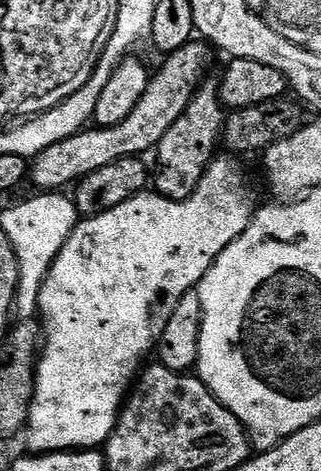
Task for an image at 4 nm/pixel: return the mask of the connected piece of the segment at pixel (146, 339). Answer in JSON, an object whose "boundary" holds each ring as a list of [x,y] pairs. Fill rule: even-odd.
{"boundary":[[[216,157],[204,172],[202,180],[191,198],[174,202],[165,199],[156,192],[144,192],[136,198],[125,200],[125,204],[117,204],[117,208],[109,208],[109,212],[101,212],[92,218],[83,218],[79,225],[69,236],[68,242],[62,248],[58,258],[48,273],[43,283],[43,290],[39,294],[38,313],[41,315],[41,326],[45,331],[45,345],[41,350],[39,368],[35,378],[35,399],[31,402],[31,415],[27,418],[25,435],[30,449],[37,454],[56,454],[58,450],[93,450],[102,447],[115,431],[115,425],[119,419],[119,412],[123,403],[127,401],[128,393],[140,373],[141,367],[148,361],[147,353],[154,351],[159,345],[161,332],[165,332],[165,324],[169,324],[169,316],[173,316],[173,308],[177,306],[177,300],[185,296],[185,292],[196,289],[199,282],[207,275],[209,268],[233,244],[243,235],[247,225],[255,216],[257,203],[251,199],[251,190],[247,187],[247,174],[238,157]]]}

